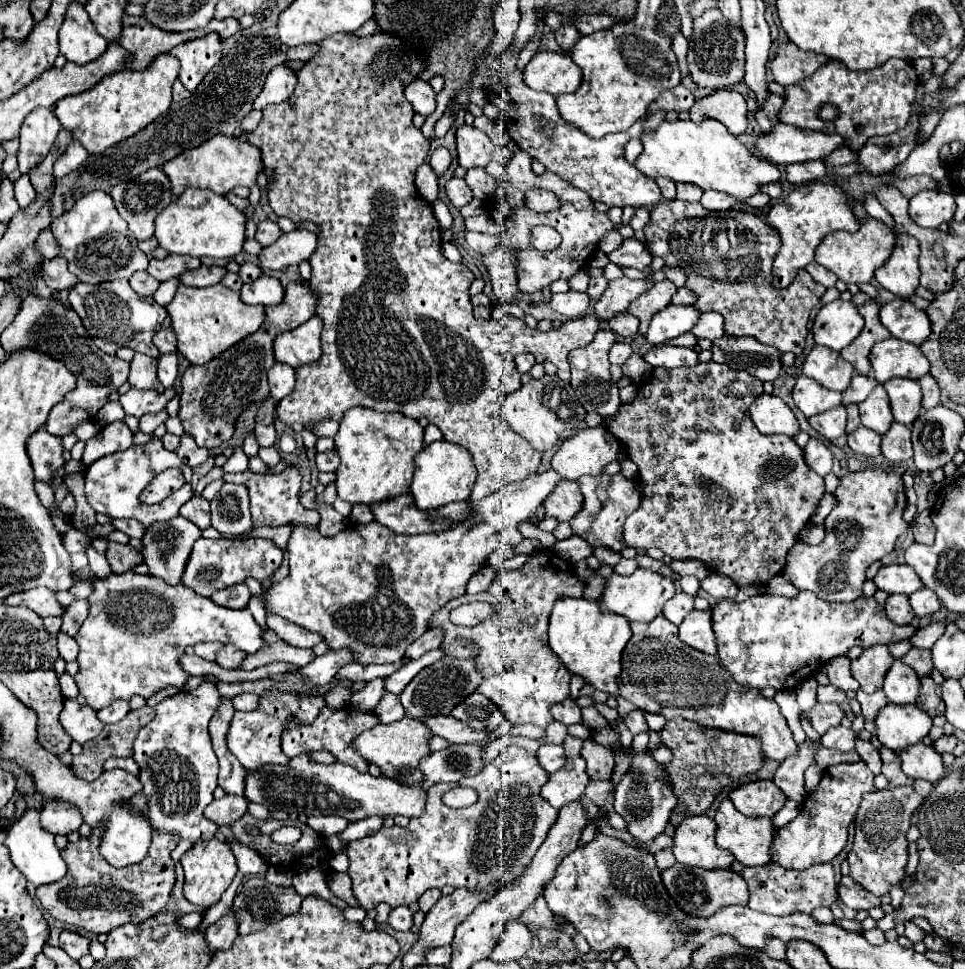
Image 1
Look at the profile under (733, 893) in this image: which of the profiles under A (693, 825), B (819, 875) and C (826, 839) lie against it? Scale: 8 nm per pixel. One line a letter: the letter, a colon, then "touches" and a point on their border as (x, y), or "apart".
A: touches (702, 867)
B: touches (745, 881)
C: apart

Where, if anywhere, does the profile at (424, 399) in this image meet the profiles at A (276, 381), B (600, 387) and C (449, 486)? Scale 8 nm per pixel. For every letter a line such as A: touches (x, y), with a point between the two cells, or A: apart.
A: touches (292, 389)
B: touches (577, 348)
C: touches (472, 458)

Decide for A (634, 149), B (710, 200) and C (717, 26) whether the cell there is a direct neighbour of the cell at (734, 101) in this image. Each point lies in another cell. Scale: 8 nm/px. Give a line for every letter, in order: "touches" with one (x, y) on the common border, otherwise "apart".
A: apart
B: apart
C: touches (721, 88)

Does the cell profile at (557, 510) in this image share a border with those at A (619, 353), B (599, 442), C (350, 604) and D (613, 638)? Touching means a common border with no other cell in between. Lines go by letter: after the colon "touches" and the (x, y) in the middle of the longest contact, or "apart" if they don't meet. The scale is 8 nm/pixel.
A: apart
B: touches (570, 479)
C: touches (551, 492)
D: apart

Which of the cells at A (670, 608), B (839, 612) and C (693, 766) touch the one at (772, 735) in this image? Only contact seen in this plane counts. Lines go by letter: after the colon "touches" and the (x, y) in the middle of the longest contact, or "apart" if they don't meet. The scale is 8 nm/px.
A: touches (669, 620)
B: touches (732, 675)
C: touches (723, 729)

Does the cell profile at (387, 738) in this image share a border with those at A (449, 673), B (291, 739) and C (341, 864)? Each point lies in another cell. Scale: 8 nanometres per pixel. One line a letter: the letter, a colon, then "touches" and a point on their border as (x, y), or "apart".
A: touches (414, 717)
B: touches (355, 746)
C: apart

